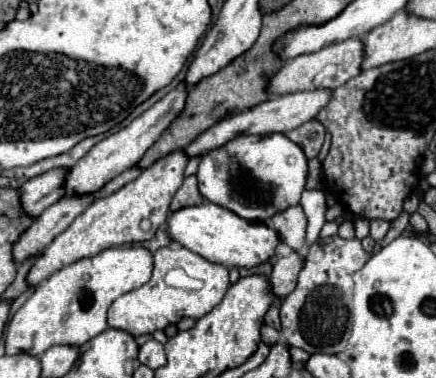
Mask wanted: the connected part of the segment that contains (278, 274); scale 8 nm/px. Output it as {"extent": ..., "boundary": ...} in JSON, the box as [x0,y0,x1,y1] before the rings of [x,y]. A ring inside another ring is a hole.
{"extent":[271,251,305,297],"boundary":[[[291,251],[287,257],[281,257],[271,271],[271,285],[273,293],[279,297],[287,297],[297,283],[297,275],[303,269],[305,257],[301,257],[297,251]]]}

